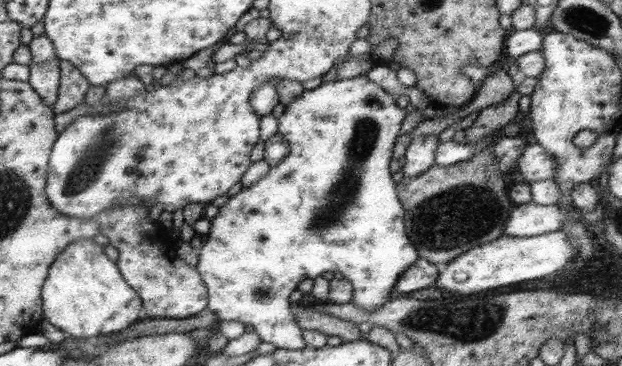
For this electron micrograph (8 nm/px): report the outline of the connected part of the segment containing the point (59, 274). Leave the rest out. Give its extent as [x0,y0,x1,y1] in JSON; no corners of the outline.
[43,238,142,339]

